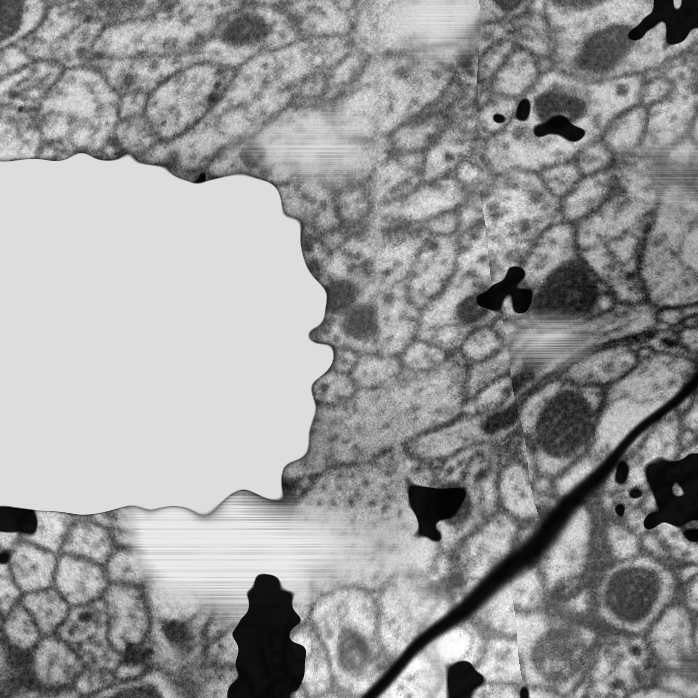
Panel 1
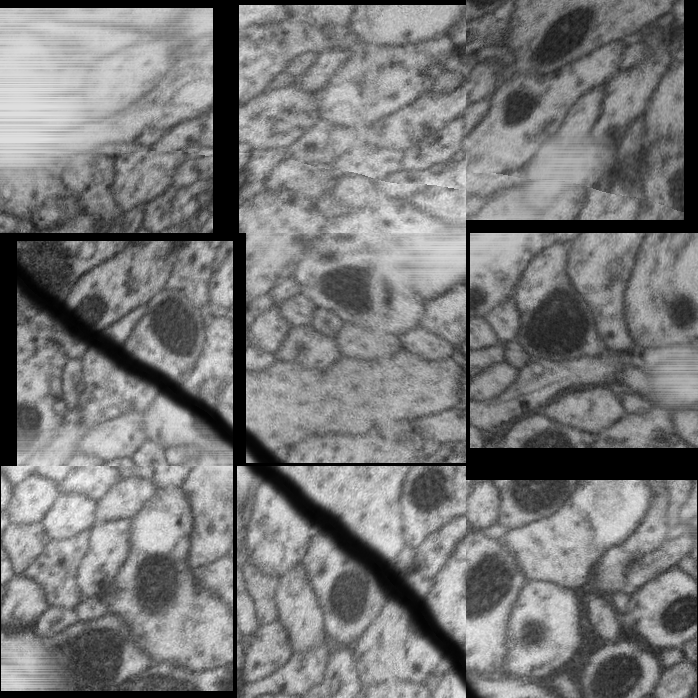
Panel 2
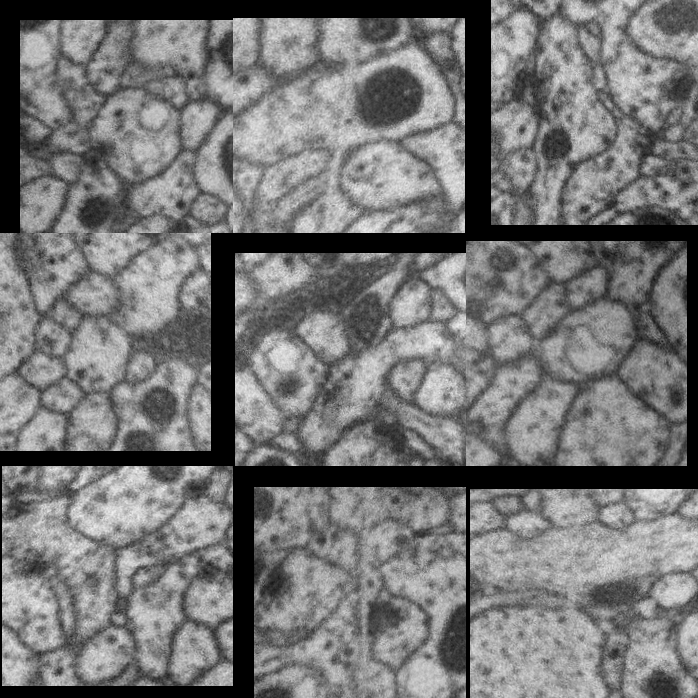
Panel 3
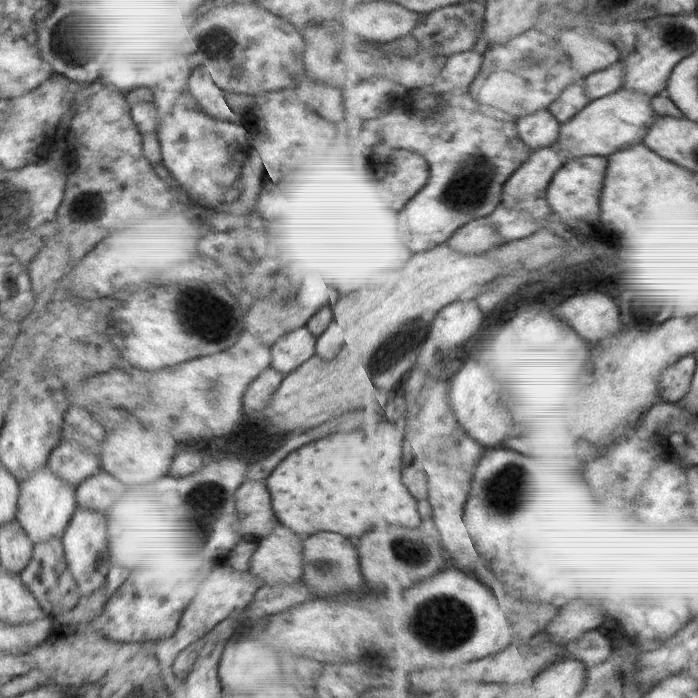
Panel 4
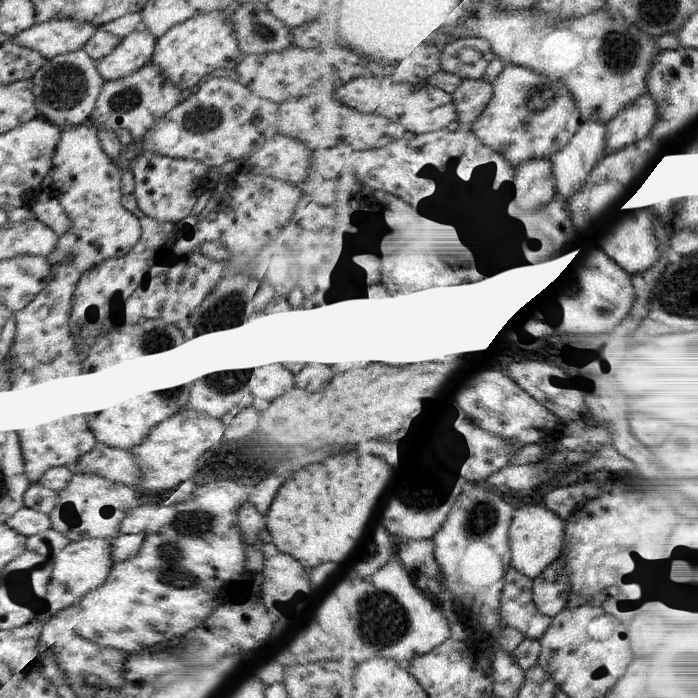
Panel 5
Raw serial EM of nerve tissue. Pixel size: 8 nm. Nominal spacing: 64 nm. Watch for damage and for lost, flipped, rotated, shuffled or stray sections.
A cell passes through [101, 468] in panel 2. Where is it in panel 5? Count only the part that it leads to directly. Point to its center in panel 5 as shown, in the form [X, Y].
[26, 523]

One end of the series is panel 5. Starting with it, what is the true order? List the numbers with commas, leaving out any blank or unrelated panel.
5, 3, 4, 1, 2

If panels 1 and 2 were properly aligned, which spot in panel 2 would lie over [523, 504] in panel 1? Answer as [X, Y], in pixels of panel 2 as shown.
[484, 513]

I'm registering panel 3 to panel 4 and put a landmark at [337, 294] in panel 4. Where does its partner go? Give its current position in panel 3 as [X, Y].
[546, 524]

